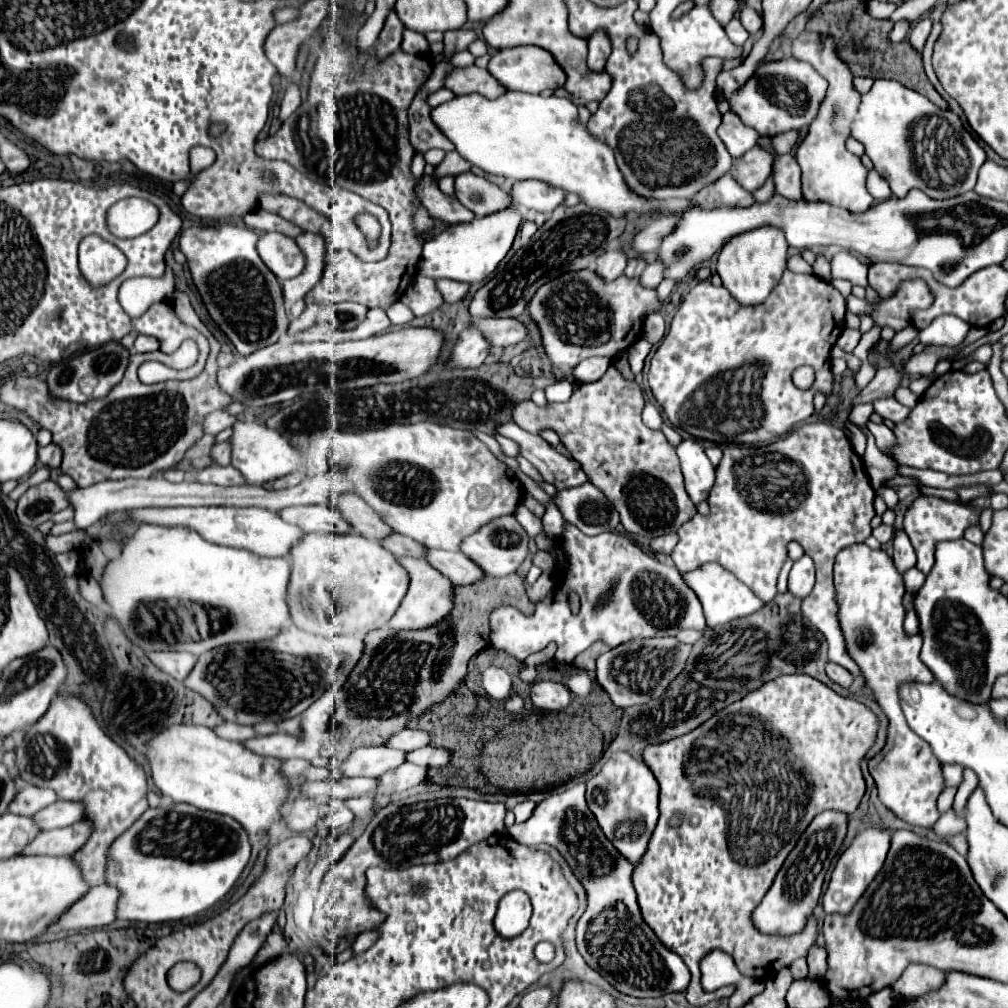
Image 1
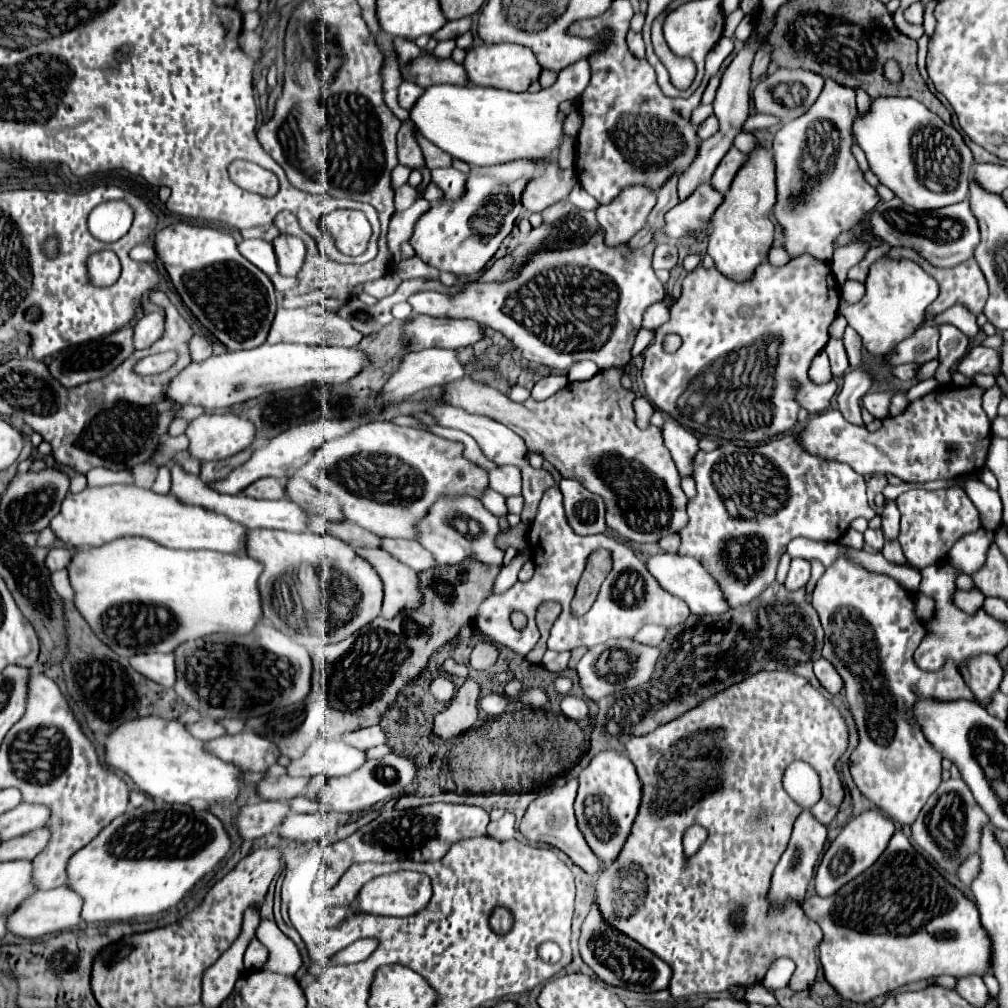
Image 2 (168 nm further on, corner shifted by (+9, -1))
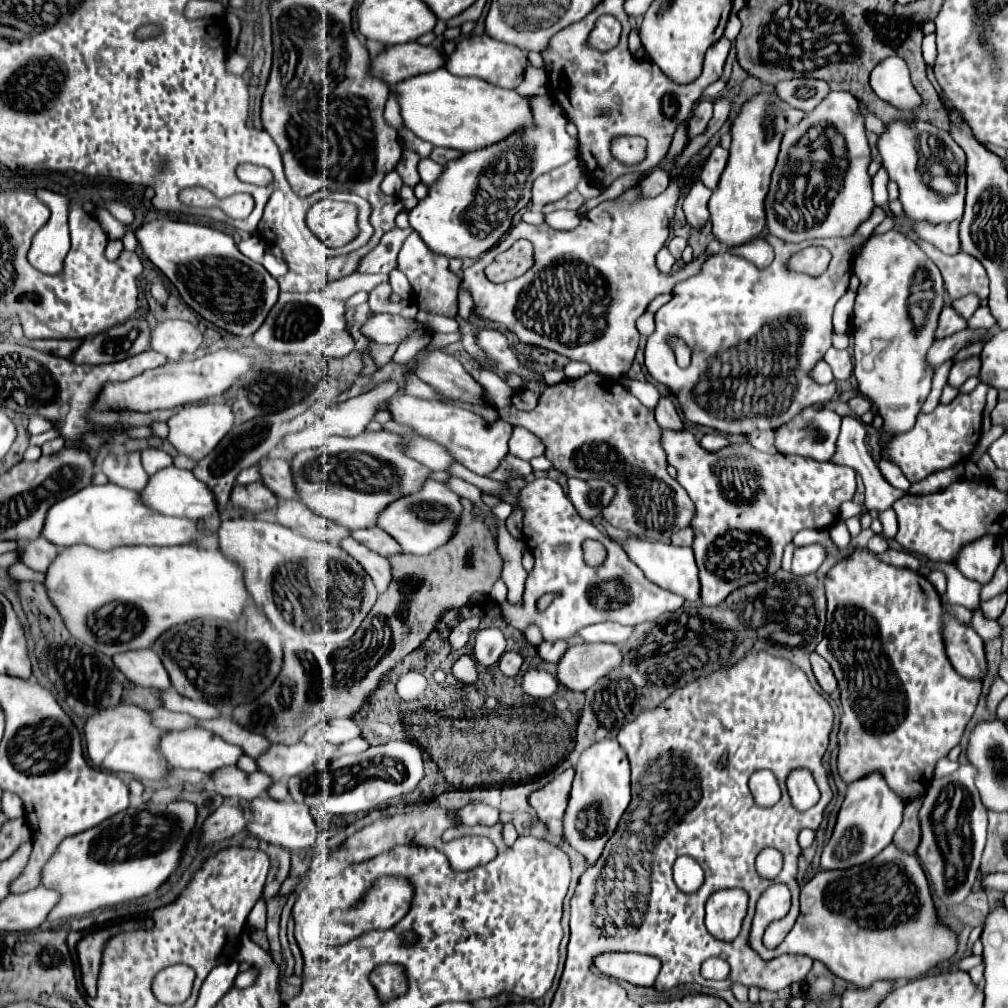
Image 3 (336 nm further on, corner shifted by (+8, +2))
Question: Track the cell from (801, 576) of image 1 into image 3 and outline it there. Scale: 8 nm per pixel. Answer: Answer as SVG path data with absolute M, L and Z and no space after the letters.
M819 544L797 548L793 554L793 574L797 576L813 574L823 564L823 560L825 560L825 550Z

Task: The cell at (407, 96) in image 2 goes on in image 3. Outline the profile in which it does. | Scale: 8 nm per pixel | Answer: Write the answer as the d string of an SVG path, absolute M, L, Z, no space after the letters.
M391 90L391 96L389 96L389 100L387 100L385 120L387 120L393 128L399 128L399 126L403 124L401 114L399 114L399 104L397 104L397 92L395 92L395 90Z

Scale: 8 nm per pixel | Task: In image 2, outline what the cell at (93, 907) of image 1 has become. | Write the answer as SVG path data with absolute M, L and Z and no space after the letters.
M56 887L50 891L36 891L26 901L22 901L6 919L6 927L10 933L26 939L38 939L42 935L54 933L54 931L66 931L80 925L80 897L78 893L72 893L68 887Z

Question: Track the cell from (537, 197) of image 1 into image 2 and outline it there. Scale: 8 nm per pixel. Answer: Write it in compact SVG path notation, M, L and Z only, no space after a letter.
M558 163L548 165L548 169L542 175L534 177L526 185L522 205L530 213L540 213L548 205L566 199L574 185L578 185L578 177L574 169L560 169Z

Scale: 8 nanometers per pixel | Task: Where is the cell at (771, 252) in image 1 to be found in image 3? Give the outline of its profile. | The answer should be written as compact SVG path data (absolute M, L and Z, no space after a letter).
M759 94L753 96L733 120L729 164L709 200L713 236L721 242L725 250L755 240L765 228L765 196L769 192L771 172L777 162L781 136L787 130L781 106L783 102L775 94Z

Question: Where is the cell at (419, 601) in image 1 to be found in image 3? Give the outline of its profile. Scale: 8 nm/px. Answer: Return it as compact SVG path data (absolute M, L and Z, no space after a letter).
M355 538L341 540L341 548L347 550L365 568L365 572L373 578L373 582L377 586L377 592L385 594L385 590L387 590L387 586L391 582L389 560L383 558L383 556L379 556L377 552L369 550L367 546L361 546L361 542L357 542Z

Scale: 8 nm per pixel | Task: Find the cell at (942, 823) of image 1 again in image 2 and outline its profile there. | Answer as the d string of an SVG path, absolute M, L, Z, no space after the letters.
M958 779L942 781L940 787L932 793L928 803L922 807L920 817L912 823L912 841L916 851L926 857L934 867L948 875L958 875L958 867L980 849L982 829L988 825L988 815L974 801L968 785Z

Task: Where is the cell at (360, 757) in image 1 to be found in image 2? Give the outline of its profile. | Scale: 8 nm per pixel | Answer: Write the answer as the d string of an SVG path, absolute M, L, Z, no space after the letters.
M316 741L306 753L286 767L286 775L290 777L340 777L344 773L352 773L352 769L360 767L366 761L364 751L354 749L342 741Z

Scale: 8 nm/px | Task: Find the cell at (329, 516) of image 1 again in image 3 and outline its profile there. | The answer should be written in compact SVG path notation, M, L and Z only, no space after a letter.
M167 466L167 468L159 470L155 476L151 476L149 484L141 492L141 498L149 508L153 508L155 512L165 514L165 516L183 516L183 518L193 518L193 520L211 518L215 514L219 514L221 520L243 516L233 504L227 504L227 508L221 508L219 502L215 500L213 492L191 470L183 470L177 466Z

